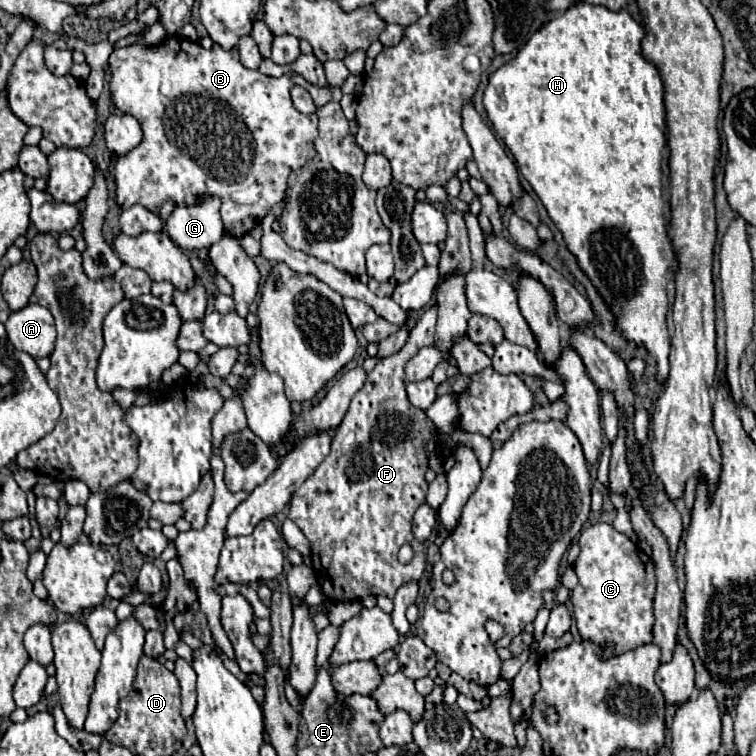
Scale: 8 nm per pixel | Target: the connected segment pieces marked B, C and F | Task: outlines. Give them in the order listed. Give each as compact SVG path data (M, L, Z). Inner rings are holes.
M168 35L160 45L142 45L142 43L134 43L130 47L124 47L124 49L114 49L112 55L110 55L110 61L108 61L108 71L110 71L110 93L112 93L112 103L116 105L116 109L120 109L122 113L126 115L132 115L138 119L140 127L142 127L142 141L138 147L134 147L128 155L124 157L118 157L116 163L114 163L114 181L116 181L116 203L118 207L124 211L126 207L132 207L140 201L142 207L146 207L148 211L154 211L158 213L160 207L166 203L166 201L172 201L174 205L178 207L184 207L186 205L186 193L214 193L216 197L220 197L222 201L222 207L220 207L220 213L222 213L222 223L224 223L224 231L226 235L232 235L232 237L242 237L246 235L250 229L254 229L262 219L264 215L274 207L278 205L282 199L284 199L284 193L286 193L286 179L290 175L292 169L296 167L302 167L306 165L312 157L314 157L314 149L312 149L312 141L314 137L318 135L318 117L316 113L312 115L304 115L300 111L294 109L292 105L292 99L290 99L290 89L294 85L300 85L304 89L308 89L308 93L312 95L314 99L314 105L316 107L322 107L326 103L332 101L332 93L328 87L318 87L318 85L312 85L312 83L306 83L306 79L302 79L302 75L294 73L294 71L288 71L284 73L282 77L268 77L268 75L262 75L260 71L252 71L248 67L244 67L240 63L240 57L238 57L238 51L232 49L232 51L224 51L218 43L212 45L212 49L204 49L200 43L194 43L190 39L184 39L180 35Z
M608 523L584 527L580 533L580 555L574 563L578 585L572 591L576 625L582 639L594 643L614 643L606 655L624 653L652 641L652 601L656 591L656 573L650 557L640 551L626 535Z
M436 305L428 307L416 325L410 329L410 337L406 345L394 355L378 361L378 365L368 373L368 381L354 395L350 409L346 411L336 435L332 439L330 455L316 467L316 471L294 491L290 499L290 513L300 531L306 535L312 547L312 567L316 571L316 579L330 583L320 585L326 599L334 603L348 603L354 599L364 599L370 595L386 595L394 597L398 587L408 581L420 581L426 567L426 549L424 543L416 541L412 535L412 515L424 503L428 483L424 481L424 473L428 471L428 457L424 445L434 429L434 423L426 417L426 413L414 407L404 389L404 367L408 359L412 359L422 347L434 343L434 325L436 325ZM410 543L414 549L414 557L410 563L398 561L398 549Z

